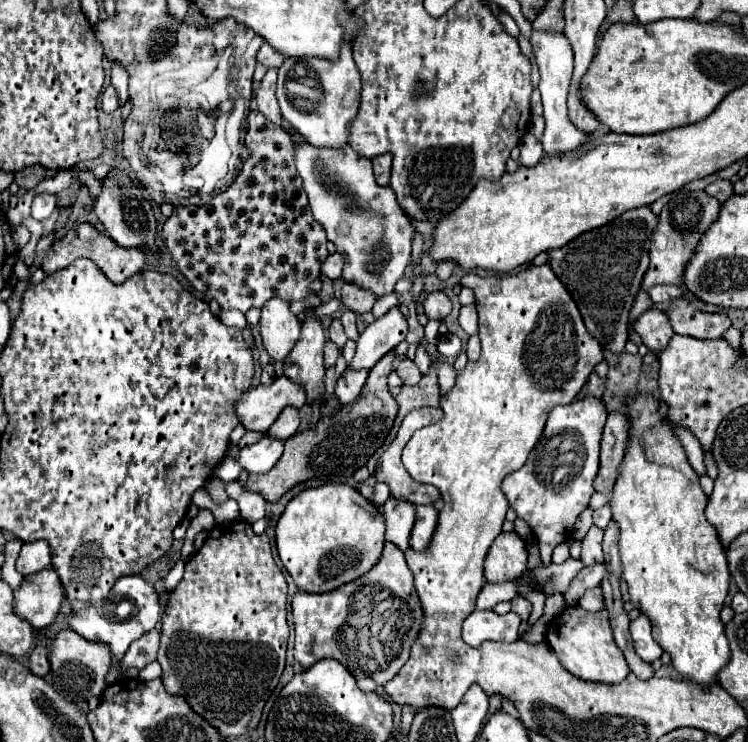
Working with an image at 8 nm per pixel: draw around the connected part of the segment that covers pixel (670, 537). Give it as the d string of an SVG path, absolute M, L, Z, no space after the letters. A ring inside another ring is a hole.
M637 394L631 406L631 438L627 446L627 460L619 468L619 478L609 500L613 518L619 522L619 554L621 554L621 578L629 586L631 604L645 614L653 624L655 642L671 656L673 668L681 678L711 688L717 684L719 672L731 660L731 648L725 634L725 624L719 618L725 596L729 592L729 568L723 544L717 530L707 522L703 506L707 496L699 486L699 476L691 468L683 446L671 432L669 424L657 412L659 402L653 396Z

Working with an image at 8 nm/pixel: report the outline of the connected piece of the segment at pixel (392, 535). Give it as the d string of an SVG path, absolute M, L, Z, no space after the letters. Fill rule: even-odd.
M389 498L383 504L383 516L387 520L387 532L385 532L385 540L393 542L395 546L399 546L403 552L411 548L411 530L417 518L417 504L409 502L409 500L397 500L397 498Z

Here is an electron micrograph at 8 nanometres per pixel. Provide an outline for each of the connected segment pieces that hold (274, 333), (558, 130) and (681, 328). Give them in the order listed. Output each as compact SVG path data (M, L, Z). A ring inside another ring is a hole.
M271 298L271 302L261 308L259 334L271 360L283 362L299 340L299 332L301 324L297 316L289 312L289 302L283 302L281 298Z
M533 30L531 44L533 44L533 54L535 54L535 64L541 76L539 92L543 98L543 118L545 118L545 134L541 138L543 152L547 156L569 154L593 138L593 134L579 130L569 120L569 114L567 114L567 82L571 82L571 74L573 74L573 50L571 46L567 46L567 40L563 38L563 34L553 34L553 32Z
M679 300L675 306L667 310L673 330L683 336L691 336L697 340L717 340L723 338L725 330L731 326L725 314L707 314L693 308L689 302Z

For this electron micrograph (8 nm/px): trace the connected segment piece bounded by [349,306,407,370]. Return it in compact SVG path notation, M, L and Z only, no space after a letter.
M393 306L387 314L369 324L357 340L357 352L349 364L351 370L373 368L385 352L393 350L407 336L407 318L401 314L399 306Z

